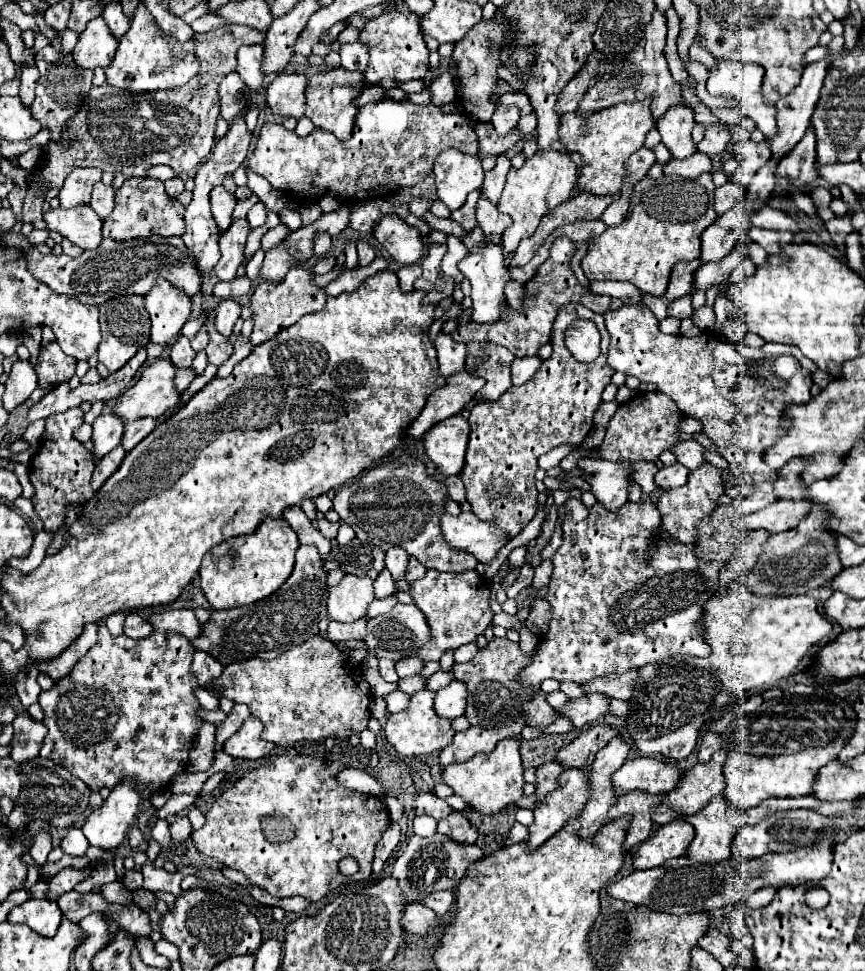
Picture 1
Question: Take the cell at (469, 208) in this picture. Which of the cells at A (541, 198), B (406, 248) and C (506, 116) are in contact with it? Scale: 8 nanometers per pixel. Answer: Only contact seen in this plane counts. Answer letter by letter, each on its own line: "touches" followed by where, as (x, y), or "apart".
A: apart
B: apart
C: apart

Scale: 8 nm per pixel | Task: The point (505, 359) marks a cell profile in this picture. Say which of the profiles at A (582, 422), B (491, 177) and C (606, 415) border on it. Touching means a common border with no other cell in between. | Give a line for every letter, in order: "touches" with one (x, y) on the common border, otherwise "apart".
A: touches (498, 397)
B: apart
C: apart

